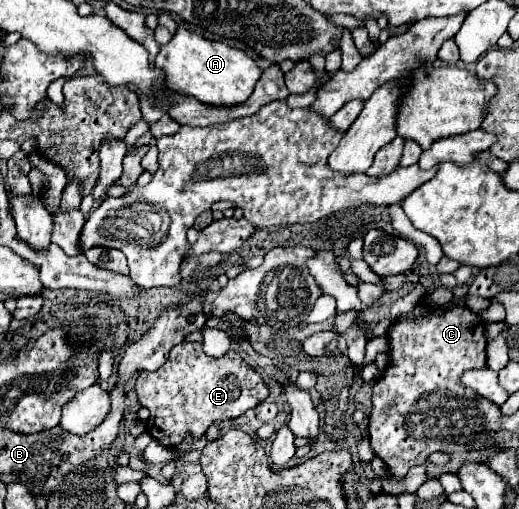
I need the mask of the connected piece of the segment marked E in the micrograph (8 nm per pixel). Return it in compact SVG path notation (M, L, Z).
M200 342L174 346L168 360L156 372L140 372L134 390L138 402L150 410L146 430L168 448L188 440L188 434L192 440L200 438L212 422L238 418L268 396L268 388L260 374L236 352L230 350L220 358L210 358L204 354Z

